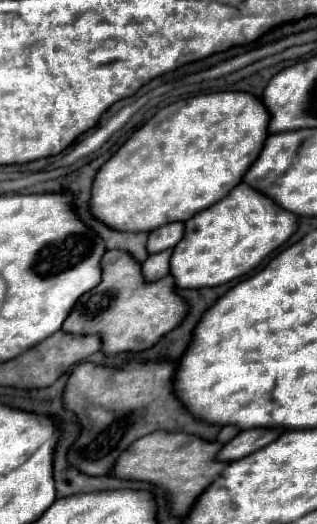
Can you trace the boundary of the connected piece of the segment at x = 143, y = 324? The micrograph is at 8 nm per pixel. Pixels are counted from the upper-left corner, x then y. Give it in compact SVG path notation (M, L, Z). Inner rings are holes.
M110 250L102 256L102 282L82 294L62 330L68 334L96 334L102 340L102 352L108 356L120 352L142 352L152 348L166 332L176 328L186 316L186 302L174 292L172 276L158 282L144 282L140 264L124 250Z

